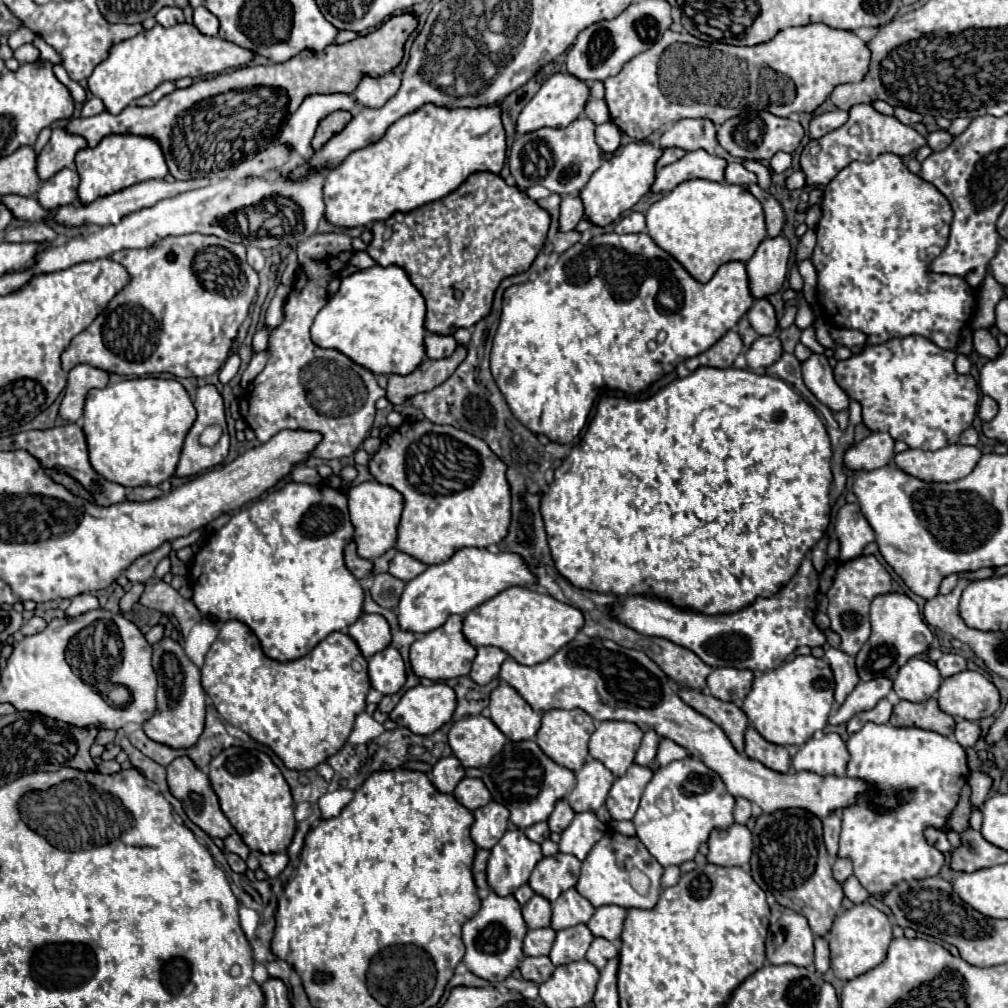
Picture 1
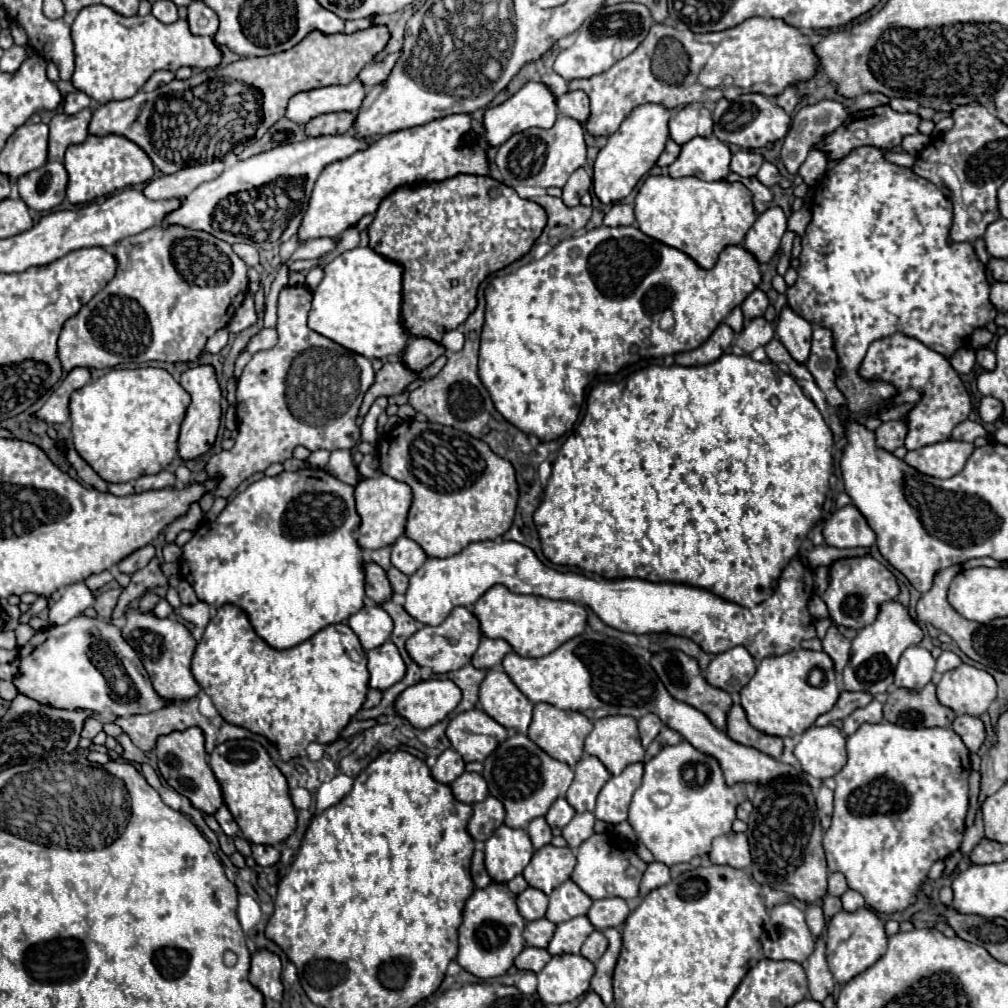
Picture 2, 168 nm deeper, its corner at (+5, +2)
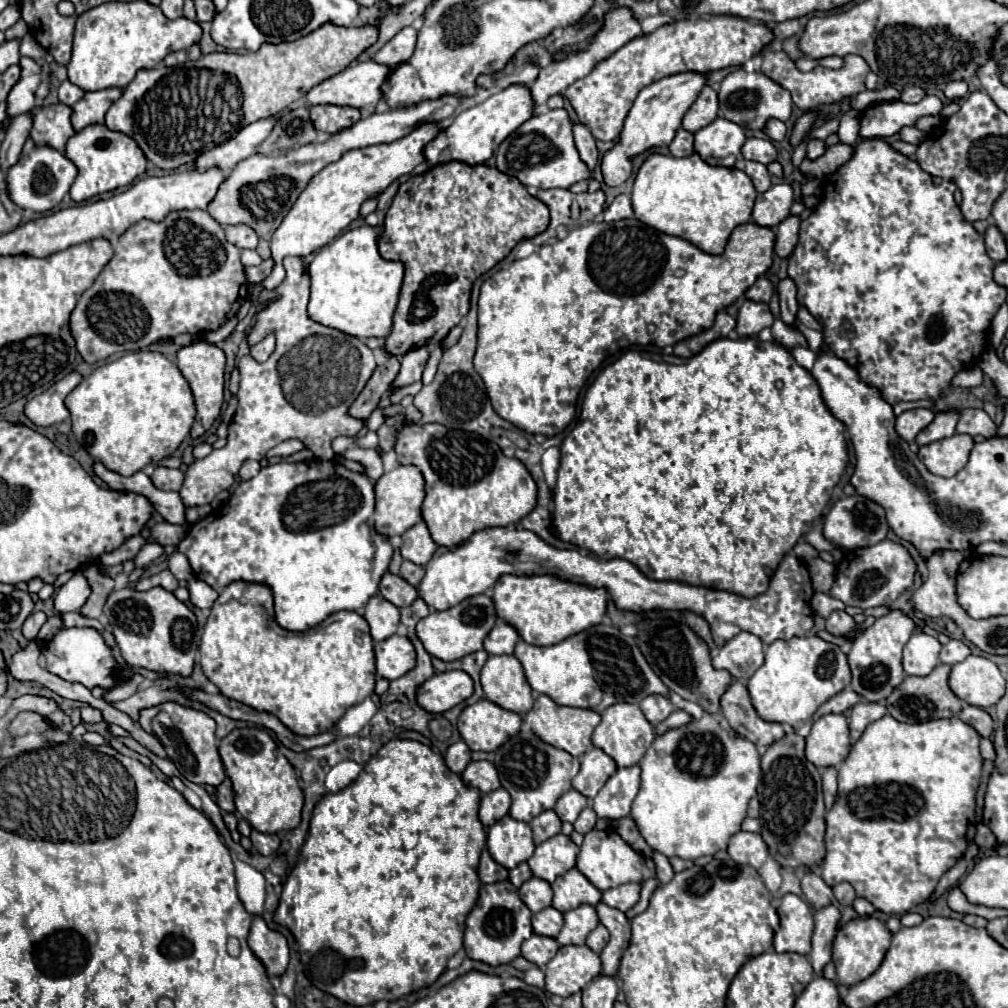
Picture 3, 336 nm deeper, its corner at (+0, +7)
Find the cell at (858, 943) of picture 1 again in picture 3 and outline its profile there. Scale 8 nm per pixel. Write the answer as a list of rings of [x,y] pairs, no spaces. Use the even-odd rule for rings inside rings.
[[[856,917],[856,919],[848,921],[846,925],[842,925],[838,929],[834,945],[832,945],[832,963],[836,965],[838,981],[842,985],[850,987],[854,983],[860,983],[868,975],[872,975],[878,969],[878,965],[882,963],[882,959],[890,947],[890,937],[892,937],[892,933],[884,925],[884,921],[880,921],[876,917]]]

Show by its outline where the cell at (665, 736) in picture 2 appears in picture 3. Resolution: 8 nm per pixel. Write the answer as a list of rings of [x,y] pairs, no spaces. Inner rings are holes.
[[[672,711],[670,717],[666,717],[664,725],[666,725],[666,729],[678,729],[678,727],[688,725],[690,719],[692,719],[692,717],[690,717],[686,711]]]

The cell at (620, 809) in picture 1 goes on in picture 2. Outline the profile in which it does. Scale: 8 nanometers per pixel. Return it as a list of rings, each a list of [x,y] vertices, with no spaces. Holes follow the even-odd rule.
[[[629,764],[621,774],[611,776],[601,788],[595,806],[595,818],[607,824],[619,824],[627,820],[627,810],[633,792],[641,786],[643,764]]]

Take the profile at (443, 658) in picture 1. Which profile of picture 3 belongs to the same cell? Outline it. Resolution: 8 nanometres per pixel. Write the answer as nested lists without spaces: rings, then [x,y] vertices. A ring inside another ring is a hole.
[[[474,595],[450,607],[448,611],[434,611],[428,617],[424,617],[416,625],[416,635],[432,657],[448,663],[448,661],[458,661],[474,651],[480,651],[482,641],[490,633],[494,623],[496,623],[496,611],[494,611],[492,599],[486,595]]]

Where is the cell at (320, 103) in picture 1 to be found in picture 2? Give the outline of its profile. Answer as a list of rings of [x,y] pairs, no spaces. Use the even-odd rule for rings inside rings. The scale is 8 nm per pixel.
[[[359,78],[345,86],[323,86],[309,92],[299,92],[289,100],[287,118],[307,124],[311,118],[327,112],[357,112],[365,98],[365,86]]]

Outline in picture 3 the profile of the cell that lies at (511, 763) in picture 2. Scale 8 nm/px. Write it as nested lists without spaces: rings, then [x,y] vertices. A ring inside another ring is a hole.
[[[522,729],[510,741],[506,741],[494,755],[494,765],[500,775],[502,787],[512,797],[510,817],[516,821],[532,821],[538,813],[552,809],[562,793],[566,793],[572,785],[570,781],[580,771],[580,761],[570,753],[556,749],[542,739],[538,739],[530,729]]]

